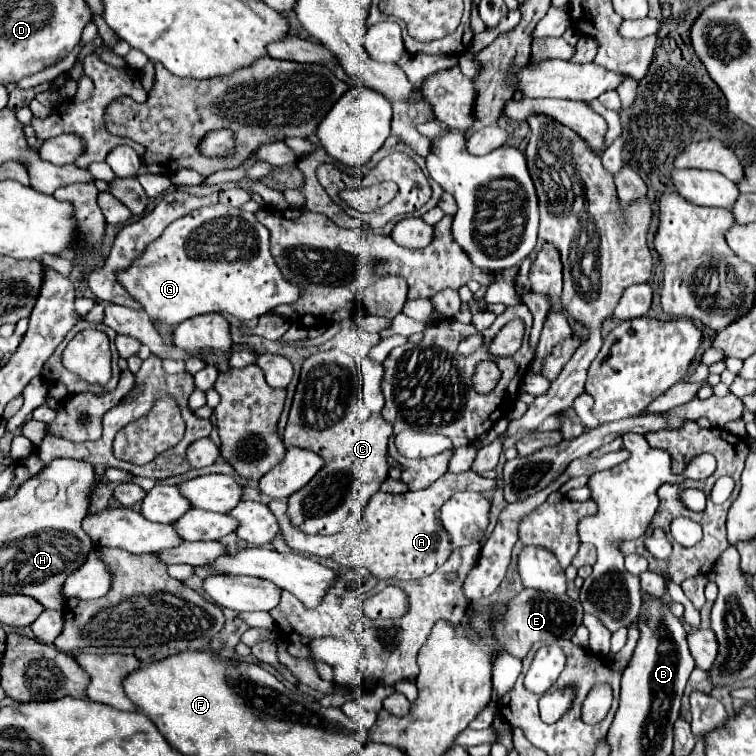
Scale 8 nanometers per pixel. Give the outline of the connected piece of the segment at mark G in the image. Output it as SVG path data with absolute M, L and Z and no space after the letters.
M214 204L172 222L166 232L144 250L130 270L118 272L118 282L146 308L148 316L158 324L176 326L200 314L228 314L242 322L260 318L280 304L290 304L300 298L300 288L288 282L270 254L270 234L252 212L242 212L226 204Z

